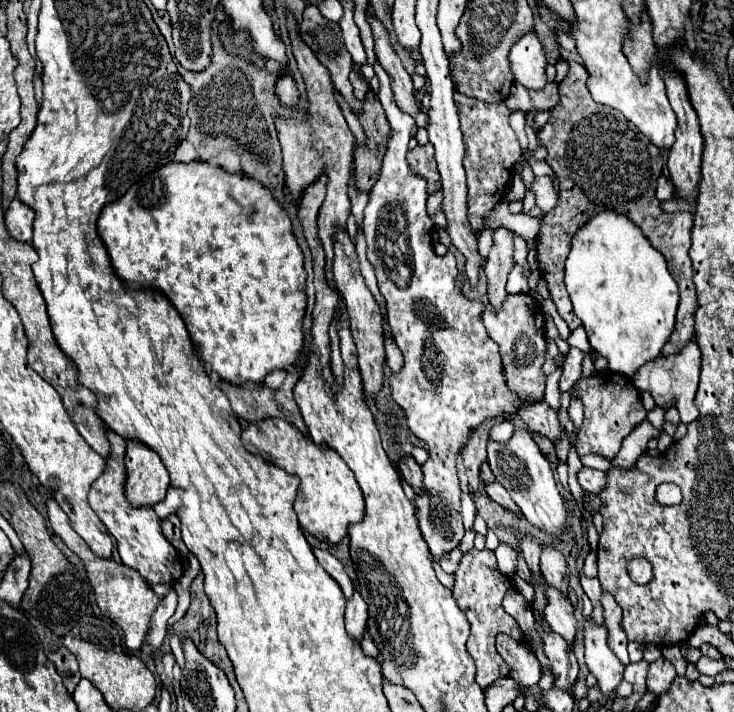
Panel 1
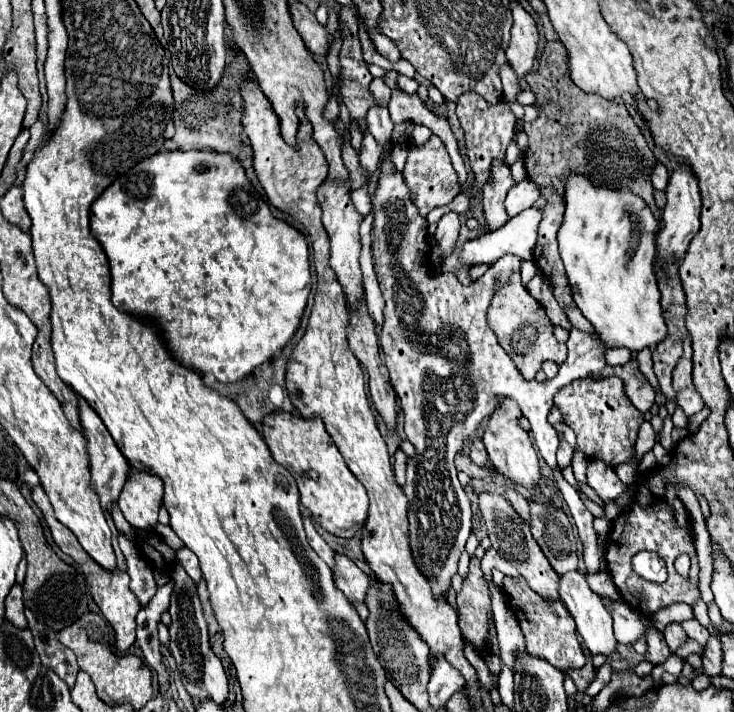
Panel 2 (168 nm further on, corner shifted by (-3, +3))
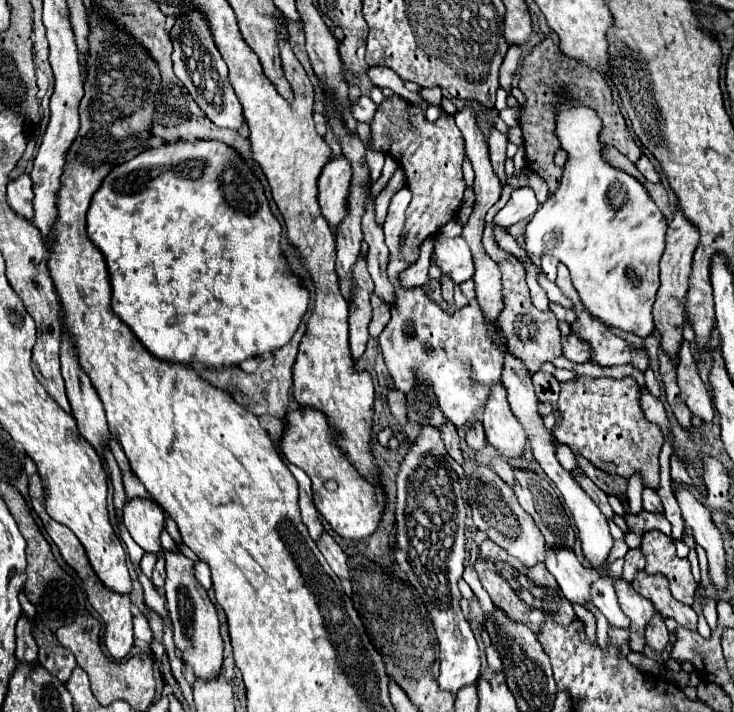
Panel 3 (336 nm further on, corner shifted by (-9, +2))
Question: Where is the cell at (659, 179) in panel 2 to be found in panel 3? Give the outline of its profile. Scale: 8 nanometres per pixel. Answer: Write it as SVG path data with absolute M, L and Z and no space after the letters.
M643 156L639 162L637 162L637 168L639 168L639 172L649 180L649 182L661 182L661 176L659 176L659 172L655 170L655 166L653 166L653 162L647 158L647 156Z

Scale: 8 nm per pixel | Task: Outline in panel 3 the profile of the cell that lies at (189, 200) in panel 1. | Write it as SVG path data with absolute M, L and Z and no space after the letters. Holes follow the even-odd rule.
M199 140L195 144L191 142L173 142L163 144L159 148L145 150L137 154L133 160L119 164L103 182L103 186L95 192L89 212L87 212L87 234L91 242L103 252L111 288L113 288L113 300L111 308L113 312L137 334L141 344L153 352L157 358L167 362L179 362L179 364L201 364L205 368L229 368L237 366L247 358L257 358L265 352L275 352L283 348L291 336L297 332L297 326L309 306L309 290L301 284L299 276L293 274L287 258L281 250L281 224L273 216L269 202L265 198L263 186L257 180L257 176L245 166L243 158L229 146L213 140ZM197 164L203 164L203 174L197 180L191 180L187 176L187 170L195 168Z

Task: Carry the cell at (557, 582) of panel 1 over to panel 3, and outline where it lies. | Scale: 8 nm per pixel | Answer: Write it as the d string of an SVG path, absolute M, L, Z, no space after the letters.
M515 470L515 478L517 478L517 486L513 488L515 490L515 496L519 500L519 504L525 508L525 512L535 520L537 528L541 530L543 538L545 538L545 544L549 550L557 550L557 546L575 546L577 542L577 534L571 526L571 520L563 508L563 502L559 498L559 494L555 492L555 488L551 488L551 484L541 478L539 474L535 474L533 470Z

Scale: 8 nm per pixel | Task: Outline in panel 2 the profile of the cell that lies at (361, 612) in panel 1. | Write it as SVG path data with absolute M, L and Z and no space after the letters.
M335 553L333 577L335 577L335 585L345 593L345 597L351 603L363 601L369 587L369 577L349 557Z

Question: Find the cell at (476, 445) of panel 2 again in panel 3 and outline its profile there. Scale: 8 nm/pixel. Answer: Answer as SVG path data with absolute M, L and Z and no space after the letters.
M473 422L473 424L469 426L469 430L467 430L467 444L469 444L473 450L481 450L481 448L487 444L481 422Z

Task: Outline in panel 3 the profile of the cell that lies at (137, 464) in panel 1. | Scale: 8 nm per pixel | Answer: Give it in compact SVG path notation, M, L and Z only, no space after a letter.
M133 498L125 504L123 524L145 552L161 552L159 534L165 526L165 510L149 498Z

